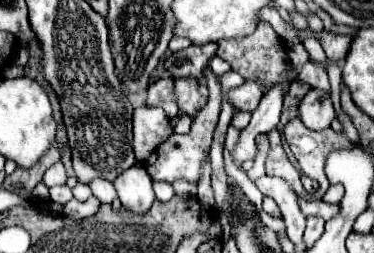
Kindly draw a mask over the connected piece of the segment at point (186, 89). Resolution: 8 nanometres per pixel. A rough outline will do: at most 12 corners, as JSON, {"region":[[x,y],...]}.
{"region":[[194,77],[174,81],[180,111],[192,119],[206,105]]}

